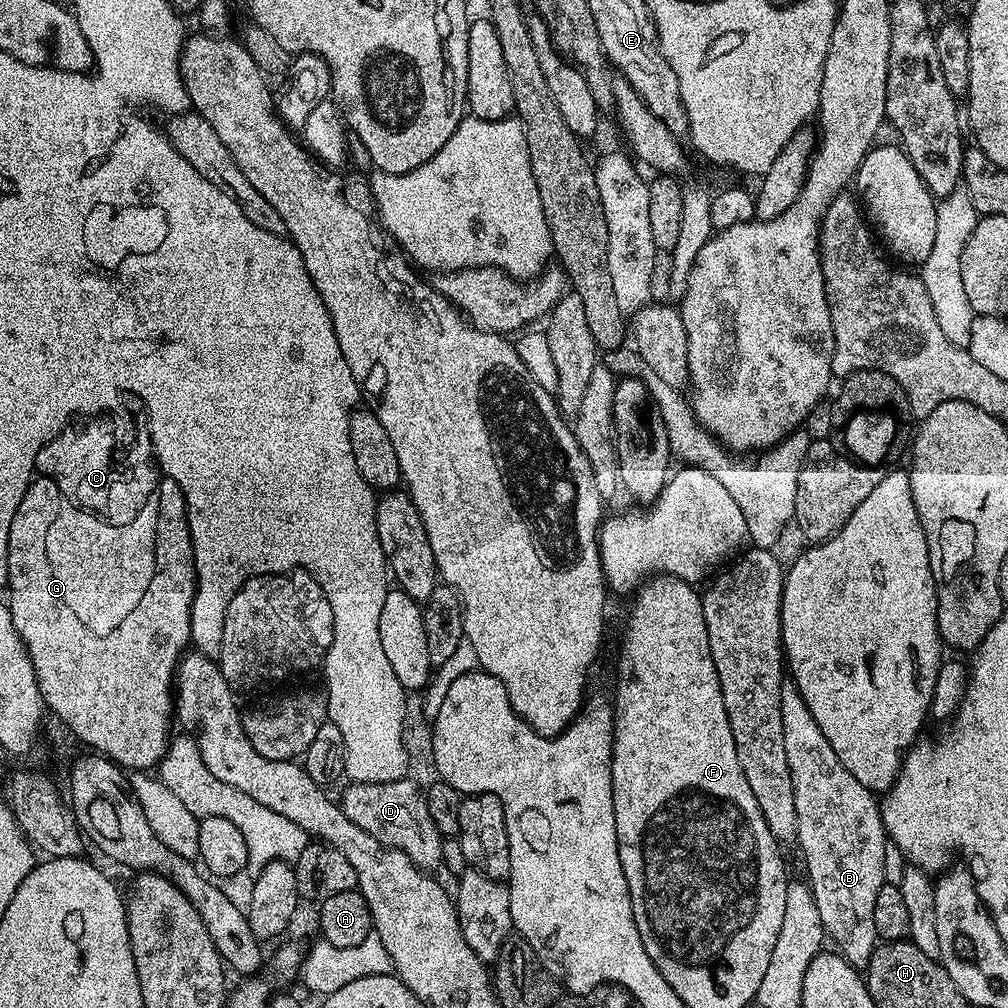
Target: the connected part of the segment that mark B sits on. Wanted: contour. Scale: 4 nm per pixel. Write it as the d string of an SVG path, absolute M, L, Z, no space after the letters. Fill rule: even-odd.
M785 678L782 682L782 698L780 699L782 706L782 742L786 745L786 762L792 771L792 785L794 786L794 810L798 818L798 826L796 827L795 843L800 844L800 852L804 855L804 864L808 867L807 883L814 894L814 902L818 906L818 918L822 918L822 926L824 927L827 939L832 940L841 956L848 960L858 970L867 969L872 951L875 950L878 937L874 930L874 901L878 898L878 890L886 882L884 876L884 859L887 858L888 852L884 849L886 845L886 833L884 831L884 823L880 817L880 805L877 797L866 786L862 786L862 782L858 782L858 778L854 778L854 774L850 774L850 770L846 770L846 766L842 766L842 762L834 750L830 746L830 742L826 742L826 736L822 734L822 730L818 730L818 722L814 722L814 716L810 714L810 710L806 706L806 702L802 698L802 694L796 689L796 685L791 679Z

